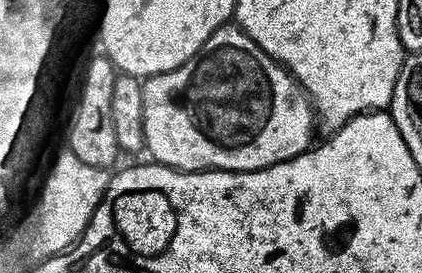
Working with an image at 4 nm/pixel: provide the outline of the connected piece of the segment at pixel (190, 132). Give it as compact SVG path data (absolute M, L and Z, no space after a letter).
M227 24L216 28L212 36L202 46L194 57L189 58L180 68L169 70L163 74L153 74L151 78L145 79L142 83L144 92L144 122L145 122L145 149L155 163L171 166L173 170L193 172L195 170L263 170L272 164L280 164L284 160L294 158L298 154L311 149L314 138L314 122L316 126L316 111L311 99L305 90L292 75L287 72L285 66L275 58L270 58L264 48L260 48L251 38L246 35L242 27L237 24Z

